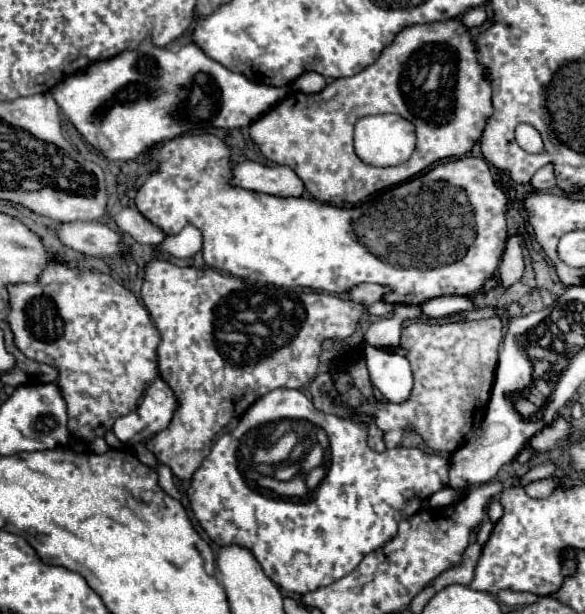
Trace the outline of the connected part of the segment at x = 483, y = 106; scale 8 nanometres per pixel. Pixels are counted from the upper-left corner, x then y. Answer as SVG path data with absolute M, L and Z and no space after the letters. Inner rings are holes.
M449 19L443 23L425 23L411 25L403 29L391 45L387 45L381 57L367 67L365 71L347 77L335 79L319 93L291 93L285 97L271 113L265 113L259 121L253 121L249 127L249 135L261 149L261 153L277 163L291 167L305 183L305 189L319 201L329 205L341 203L357 203L375 191L399 185L417 173L425 171L433 163L449 157L461 157L471 151L471 147L481 139L483 129L487 125L487 117L491 117L491 81L487 81L487 69L477 61L477 49L471 39L469 29L461 23L461 19ZM433 65L439 65L439 83L435 89L425 91L425 79ZM377 113L395 113L415 125L417 147L411 159L397 167L373 167L363 163L353 149L353 125L365 115Z

